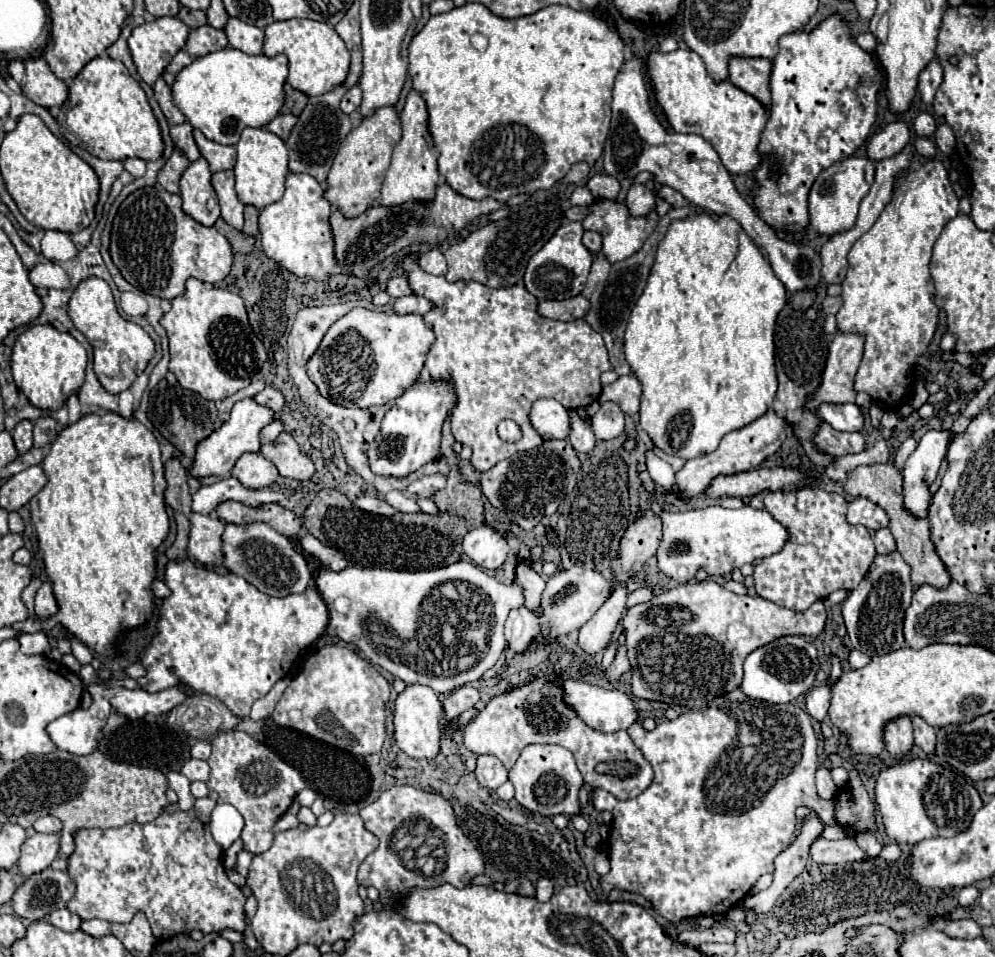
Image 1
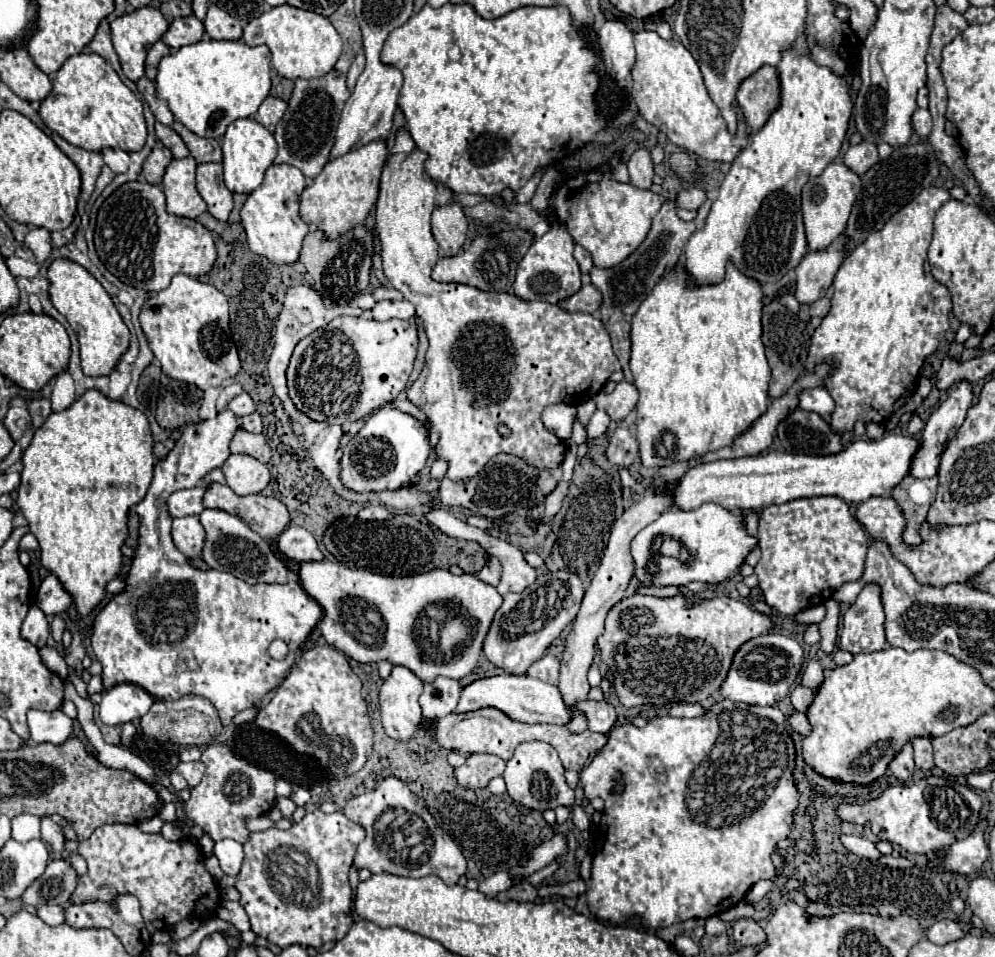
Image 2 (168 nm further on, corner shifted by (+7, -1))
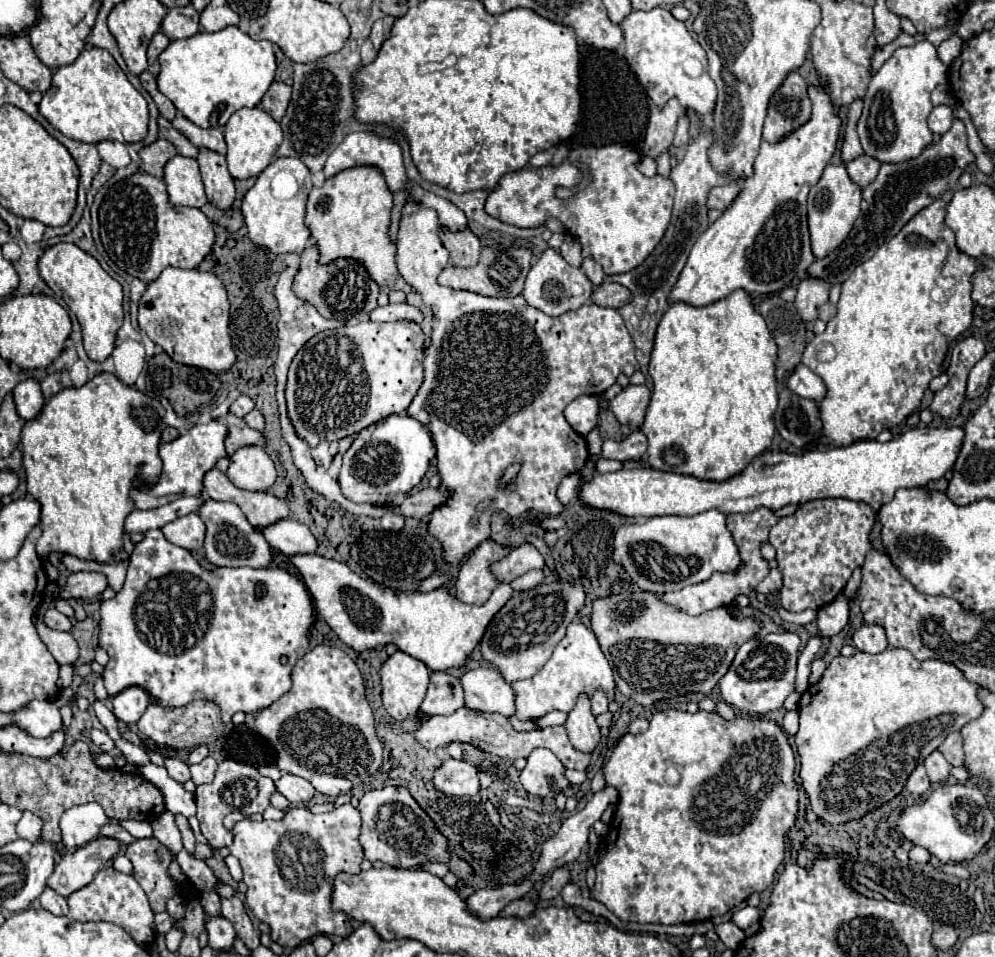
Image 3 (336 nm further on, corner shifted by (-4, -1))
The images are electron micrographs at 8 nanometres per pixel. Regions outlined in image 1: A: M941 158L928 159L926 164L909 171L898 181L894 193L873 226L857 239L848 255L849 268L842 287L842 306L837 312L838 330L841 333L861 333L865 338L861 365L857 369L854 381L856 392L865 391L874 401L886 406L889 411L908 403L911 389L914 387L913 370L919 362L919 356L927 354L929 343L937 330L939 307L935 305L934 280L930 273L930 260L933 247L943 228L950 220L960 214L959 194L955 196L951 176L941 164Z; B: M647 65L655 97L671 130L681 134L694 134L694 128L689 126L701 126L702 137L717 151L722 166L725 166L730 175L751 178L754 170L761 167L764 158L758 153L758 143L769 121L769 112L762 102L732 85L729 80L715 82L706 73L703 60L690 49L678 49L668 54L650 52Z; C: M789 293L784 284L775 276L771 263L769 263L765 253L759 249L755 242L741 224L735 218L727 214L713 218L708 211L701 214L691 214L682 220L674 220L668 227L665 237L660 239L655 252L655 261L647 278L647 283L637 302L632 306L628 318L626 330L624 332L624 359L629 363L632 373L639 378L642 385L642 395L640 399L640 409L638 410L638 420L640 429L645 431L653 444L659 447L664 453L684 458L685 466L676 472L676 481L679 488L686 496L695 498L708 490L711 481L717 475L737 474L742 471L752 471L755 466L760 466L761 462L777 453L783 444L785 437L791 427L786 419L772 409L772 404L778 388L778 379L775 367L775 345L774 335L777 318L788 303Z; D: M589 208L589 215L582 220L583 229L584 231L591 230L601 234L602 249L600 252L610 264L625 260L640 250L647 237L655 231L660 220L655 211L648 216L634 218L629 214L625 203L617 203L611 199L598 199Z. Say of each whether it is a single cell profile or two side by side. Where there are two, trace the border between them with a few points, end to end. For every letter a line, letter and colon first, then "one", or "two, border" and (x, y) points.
A: one
B: one
C: two, border (771, 409), (743, 427), (729, 431), (709, 453), (702, 453), (686, 460)
D: one

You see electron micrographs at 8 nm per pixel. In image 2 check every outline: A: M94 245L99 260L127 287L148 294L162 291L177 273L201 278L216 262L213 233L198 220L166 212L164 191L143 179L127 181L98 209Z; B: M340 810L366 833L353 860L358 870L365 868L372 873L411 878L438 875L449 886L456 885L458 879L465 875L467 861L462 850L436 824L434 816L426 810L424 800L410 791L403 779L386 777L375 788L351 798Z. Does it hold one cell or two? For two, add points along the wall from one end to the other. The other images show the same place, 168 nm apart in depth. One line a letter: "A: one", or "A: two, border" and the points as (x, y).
A: one
B: one

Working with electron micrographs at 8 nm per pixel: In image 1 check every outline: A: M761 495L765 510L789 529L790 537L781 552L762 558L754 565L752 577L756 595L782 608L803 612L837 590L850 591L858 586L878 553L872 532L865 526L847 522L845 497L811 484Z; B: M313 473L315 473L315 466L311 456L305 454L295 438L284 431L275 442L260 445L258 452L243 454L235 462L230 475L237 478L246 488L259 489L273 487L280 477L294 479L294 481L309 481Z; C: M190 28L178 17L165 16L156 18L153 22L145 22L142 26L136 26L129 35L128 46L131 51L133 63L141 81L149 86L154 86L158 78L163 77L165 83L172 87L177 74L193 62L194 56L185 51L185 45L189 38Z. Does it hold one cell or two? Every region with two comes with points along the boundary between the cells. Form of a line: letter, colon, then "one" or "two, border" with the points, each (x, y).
A: one
B: two, border (258, 452), (262, 453), (274, 465), (280, 476)
C: two, border (184, 49), (180, 49), (173, 56), (164, 68), (162, 76)

